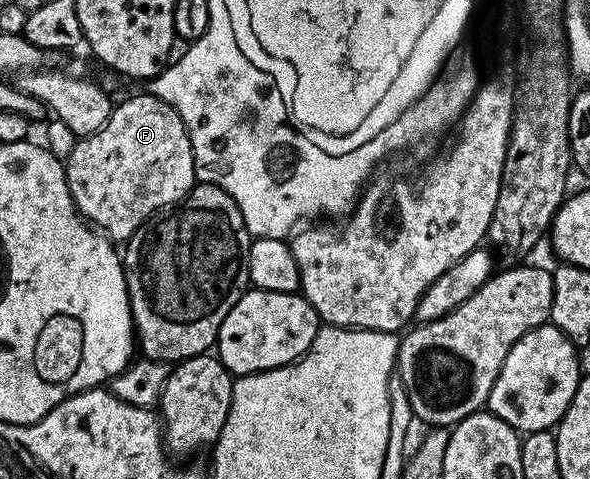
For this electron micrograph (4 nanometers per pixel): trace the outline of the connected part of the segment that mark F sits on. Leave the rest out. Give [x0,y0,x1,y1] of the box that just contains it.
[64,94,197,242]

